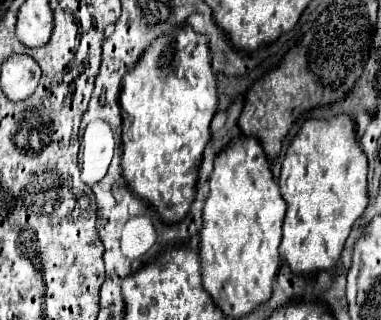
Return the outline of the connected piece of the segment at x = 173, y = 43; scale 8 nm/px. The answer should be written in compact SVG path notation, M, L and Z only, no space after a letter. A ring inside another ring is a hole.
M182 26L182 28L176 28L174 32L170 34L162 34L160 38L156 38L156 42L142 54L142 58L138 60L138 64L124 76L122 80L122 90L120 90L120 108L122 108L122 174L128 182L128 186L132 188L132 192L150 202L158 214L162 216L164 222L178 222L182 220L188 210L190 210L190 204L194 200L194 188L196 188L196 178L198 178L198 166L202 162L202 152L204 152L204 146L208 144L210 140L210 120L212 116L216 114L216 108L218 108L218 94L216 94L216 76L212 72L212 66L210 66L210 50L208 50L208 40L204 34L200 32L194 32L190 26Z

